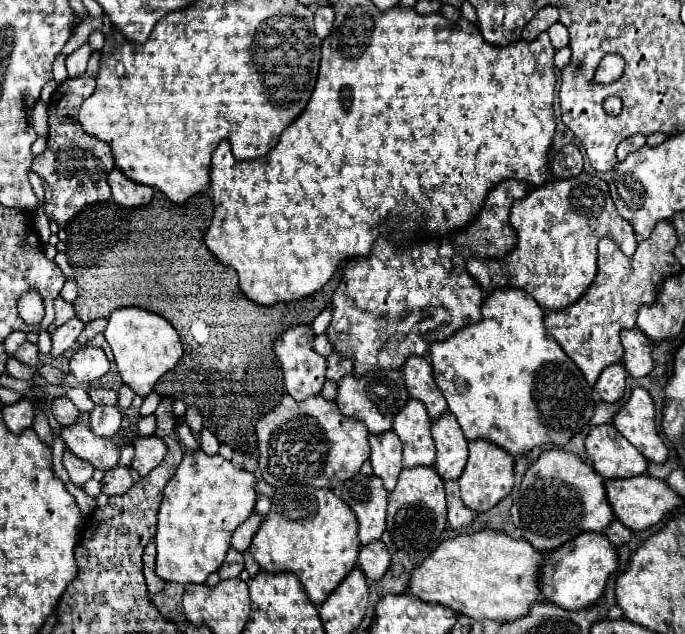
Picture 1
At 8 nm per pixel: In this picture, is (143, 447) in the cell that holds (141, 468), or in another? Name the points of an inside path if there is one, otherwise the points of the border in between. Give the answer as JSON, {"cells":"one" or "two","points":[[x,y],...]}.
{"cells":"one","points":[[147,459]]}

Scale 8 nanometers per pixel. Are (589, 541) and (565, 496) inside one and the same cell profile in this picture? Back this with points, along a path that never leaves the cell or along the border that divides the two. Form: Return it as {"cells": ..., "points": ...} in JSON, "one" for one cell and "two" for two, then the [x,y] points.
{"cells":"two","points":[[541,553],[557,550],[570,540],[580,536],[580,534],[584,534],[584,532],[604,533]]}

